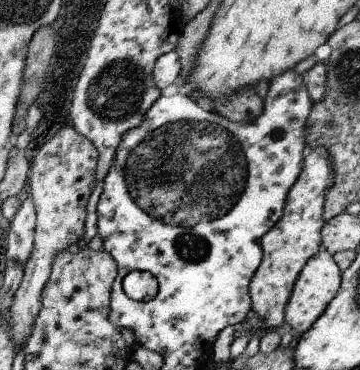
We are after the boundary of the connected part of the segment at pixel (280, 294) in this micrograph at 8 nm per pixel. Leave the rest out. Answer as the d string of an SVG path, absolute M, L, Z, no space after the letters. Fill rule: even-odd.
M327 149L306 150L302 173L290 188L282 217L274 227L261 237L263 258L249 283L251 312L259 316L264 327L274 329L285 323L285 307L290 299L296 280L310 258L320 249L321 229L325 224L323 207L327 191L336 179L336 169Z

